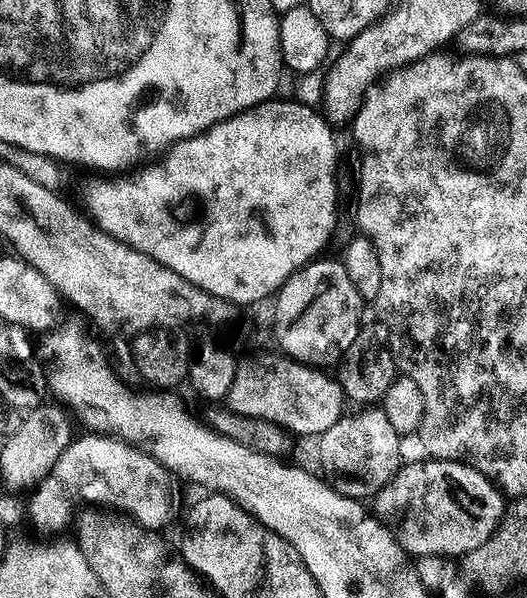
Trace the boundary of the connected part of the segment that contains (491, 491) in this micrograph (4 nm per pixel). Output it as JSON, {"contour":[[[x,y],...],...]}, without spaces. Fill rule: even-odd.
{"contour":[[[424,458],[424,463],[411,463],[400,466],[399,472],[373,496],[373,514],[379,523],[397,530],[399,544],[408,555],[445,555],[462,557],[468,555],[477,545],[485,545],[489,537],[503,520],[505,496],[491,480],[485,478],[476,467],[448,459]],[[463,483],[475,483],[475,495]]]}

